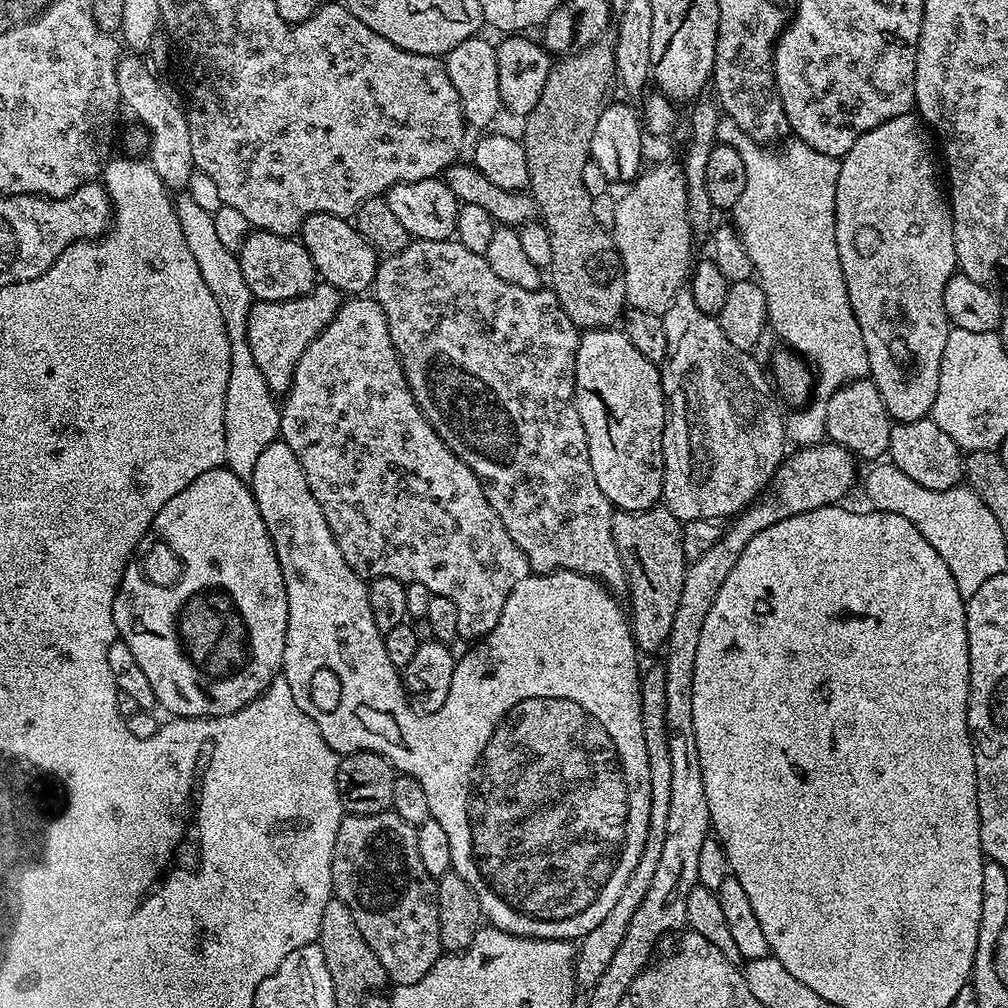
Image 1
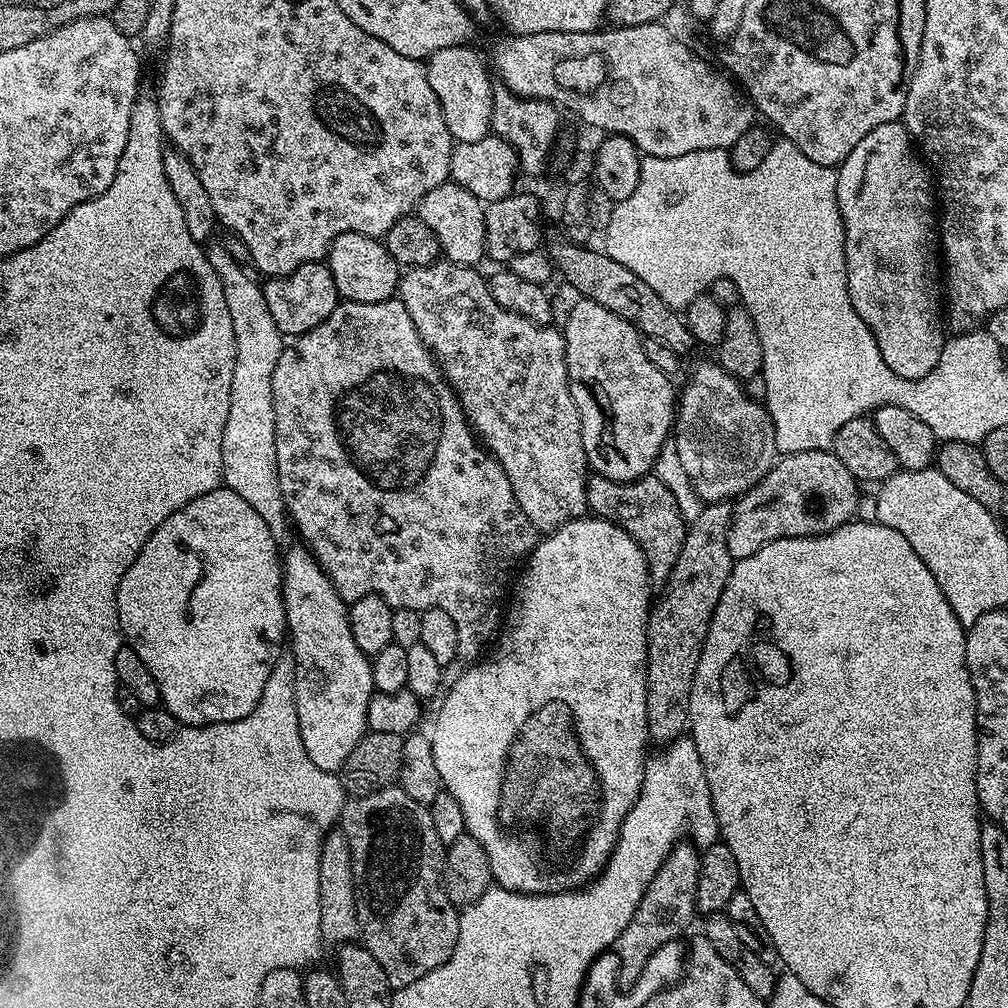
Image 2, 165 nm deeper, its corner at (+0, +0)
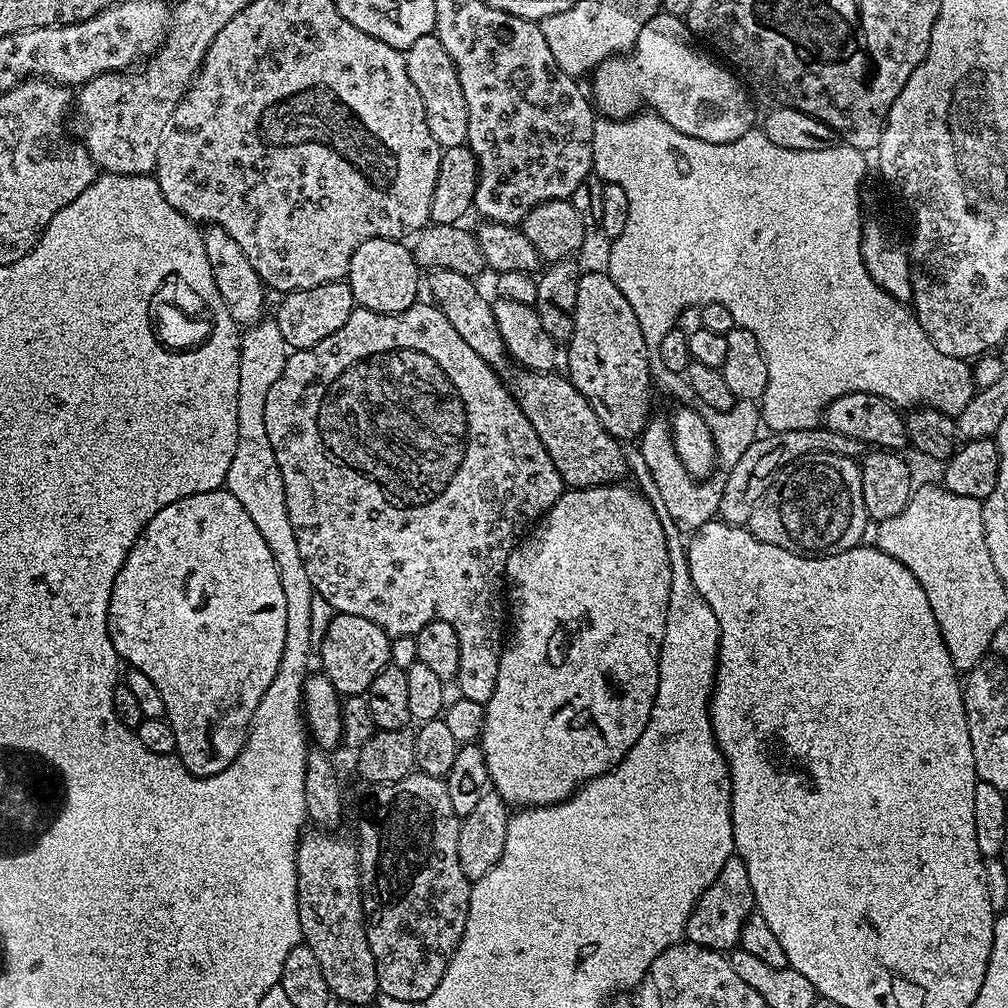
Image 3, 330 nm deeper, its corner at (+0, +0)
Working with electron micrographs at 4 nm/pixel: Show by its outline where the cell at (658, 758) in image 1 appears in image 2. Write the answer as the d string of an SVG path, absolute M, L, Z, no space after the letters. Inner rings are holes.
M708 502L703 505L698 518L687 525L682 554L678 554L678 562L674 562L670 578L663 589L664 597L655 601L648 614L648 685L646 686L646 718L648 734L657 745L669 744L671 740L685 735L688 728L688 711L690 710L690 690L694 686L694 674L698 670L698 658L702 654L702 646L706 642L706 634L710 622L714 618L714 610L718 606L718 598L722 598L722 590L726 590L726 582L732 573L733 558L726 546L726 534L732 517L732 504L728 502Z

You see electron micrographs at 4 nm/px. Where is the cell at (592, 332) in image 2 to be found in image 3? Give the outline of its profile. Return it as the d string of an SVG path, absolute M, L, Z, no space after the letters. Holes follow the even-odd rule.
M585 271L578 282L578 306L574 314L574 334L566 341L568 348L568 369L566 375L577 390L590 402L594 414L598 414L598 422L610 435L621 442L639 437L650 423L648 411L652 408L654 387L648 365L646 342L642 326L638 326L638 318L634 318L634 310L630 310L630 302L614 286L607 271Z

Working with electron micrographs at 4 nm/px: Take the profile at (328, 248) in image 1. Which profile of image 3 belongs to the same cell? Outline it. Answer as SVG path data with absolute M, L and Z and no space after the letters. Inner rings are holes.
M370 238L370 242L362 242L362 246L354 250L346 282L359 307L375 312L401 312L417 303L419 296L416 295L420 288L422 292L422 270L416 265L412 249L407 243L386 238Z

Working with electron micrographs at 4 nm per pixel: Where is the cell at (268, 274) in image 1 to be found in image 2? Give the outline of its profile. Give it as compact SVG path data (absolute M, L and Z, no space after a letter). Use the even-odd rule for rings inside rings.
M317 262L298 266L288 276L274 276L265 279L262 284L266 294L266 307L274 318L274 326L285 337L295 338L314 330L318 322L326 322L334 314L338 303L338 293L334 274L330 274L327 263Z

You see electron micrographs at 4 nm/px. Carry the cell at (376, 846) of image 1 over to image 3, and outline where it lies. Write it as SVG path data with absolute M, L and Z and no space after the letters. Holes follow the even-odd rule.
M414 770L406 778L402 778L398 782L390 782L389 784L377 784L371 789L372 792L368 796L368 801L364 804L364 809L360 812L360 840L358 839L358 855L360 857L360 896L364 900L364 929L366 930L366 938L368 939L368 945L370 946L370 954L374 954L374 966L378 970L378 986L380 987L380 996L389 996L390 998L398 998L402 1002L418 1002L422 998L428 998L430 994L434 992L438 986L438 982L442 982L442 974L446 974L446 966L450 962L450 958L454 954L454 950L458 946L458 942L462 938L464 933L464 927L466 926L466 918L468 917L468 894L470 891L470 881L467 876L464 875L462 866L458 862L458 834L460 833L460 820L456 815L451 812L450 800L446 794L446 786L443 779L438 776L427 776L425 772ZM436 804L441 804L441 808L445 811L445 816L442 813L436 812Z

